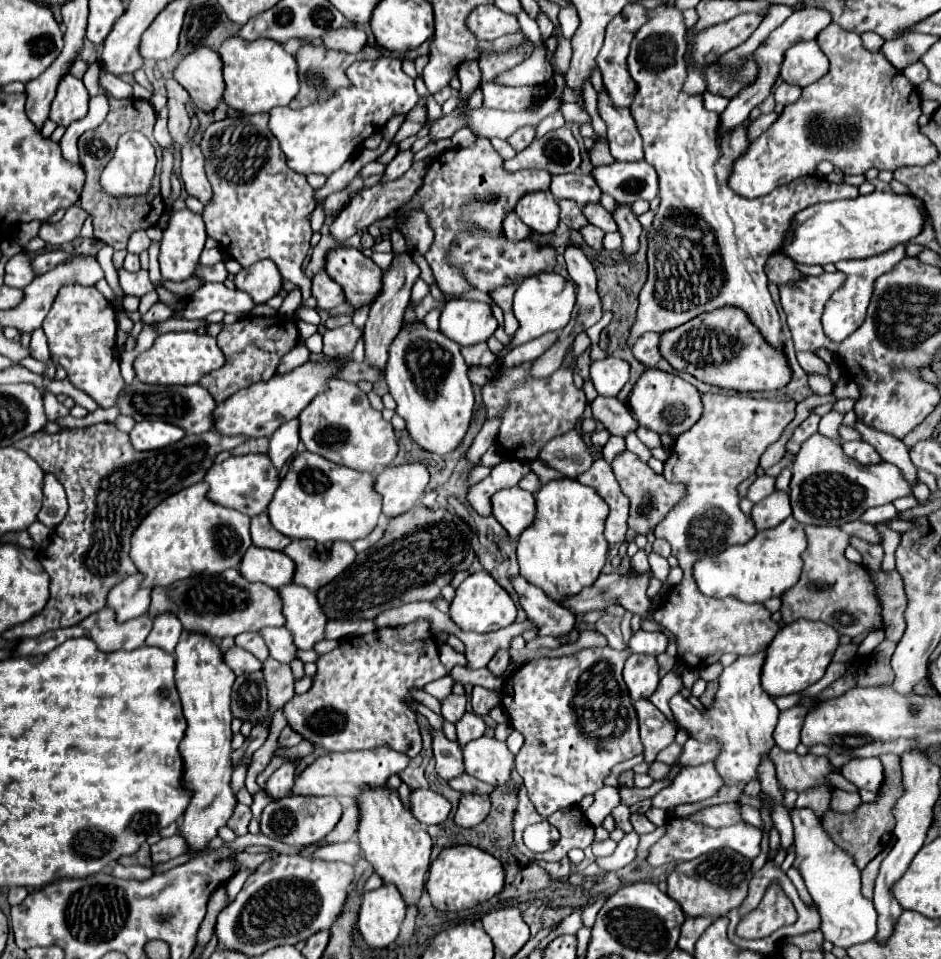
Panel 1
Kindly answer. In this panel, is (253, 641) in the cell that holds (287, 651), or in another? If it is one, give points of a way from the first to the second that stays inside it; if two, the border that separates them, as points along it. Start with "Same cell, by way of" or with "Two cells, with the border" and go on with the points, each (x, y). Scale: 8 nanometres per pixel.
Two cells, with the border (260, 632), (261, 636), (263, 636), (265, 642), (267, 643), (267, 648), (269, 648), (270, 657)

